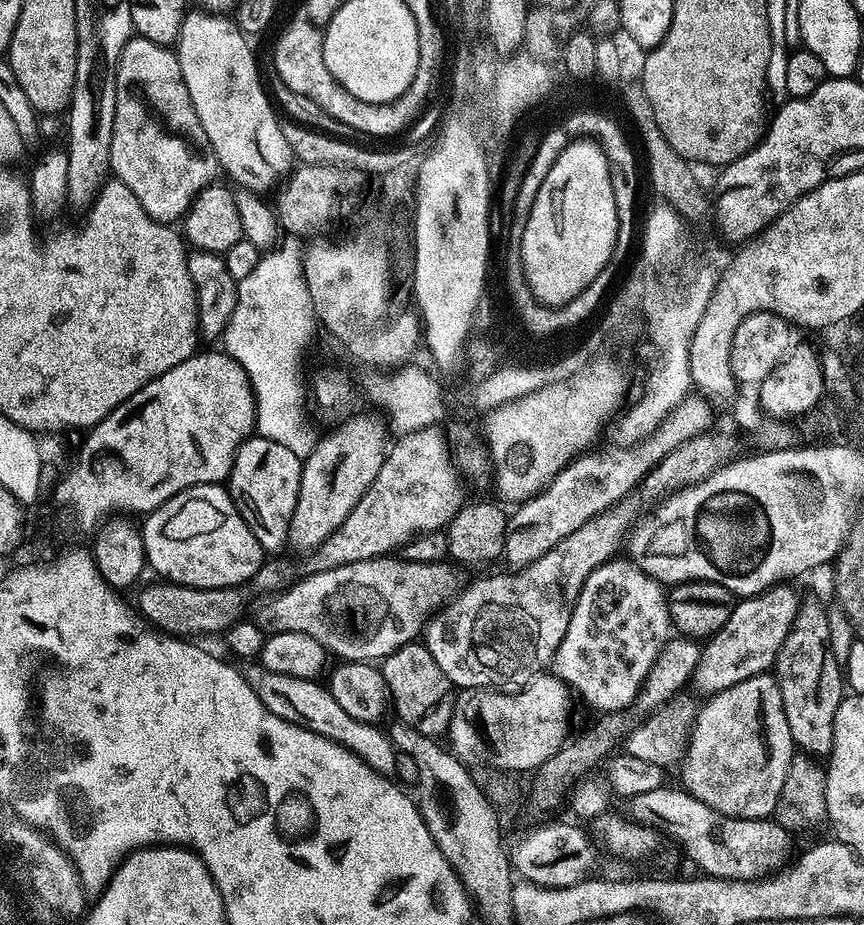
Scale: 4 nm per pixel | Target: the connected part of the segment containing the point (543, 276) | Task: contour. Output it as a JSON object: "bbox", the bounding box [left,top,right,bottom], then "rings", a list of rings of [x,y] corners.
{"bbox":[520,138,618,306],"rings":[[[576,138],[573,144],[572,141],[565,143],[550,174],[546,174],[546,182],[542,182],[542,190],[538,190],[525,233],[521,236],[520,265],[524,267],[524,283],[528,284],[541,304],[559,306],[570,303],[593,282],[606,262],[610,262],[610,254],[617,238],[618,211],[615,210],[606,154],[602,154],[596,143],[587,138]]]}

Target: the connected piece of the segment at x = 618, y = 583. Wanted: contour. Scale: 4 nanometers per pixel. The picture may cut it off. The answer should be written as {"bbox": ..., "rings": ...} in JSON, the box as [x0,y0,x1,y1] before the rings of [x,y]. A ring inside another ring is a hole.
{"bbox":[550,559,670,713],"rings":[[[620,559],[607,560],[586,578],[570,614],[566,638],[562,638],[550,665],[551,671],[567,684],[579,699],[581,696],[590,707],[600,708],[601,713],[619,711],[636,696],[654,658],[670,636],[665,585],[647,576],[631,559]]]}

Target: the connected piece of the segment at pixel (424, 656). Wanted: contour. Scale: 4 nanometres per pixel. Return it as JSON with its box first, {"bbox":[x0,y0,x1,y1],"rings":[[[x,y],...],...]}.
{"bbox":[382,642,457,737],"rings":[[[420,642],[402,645],[401,648],[384,657],[382,671],[390,693],[391,707],[394,712],[396,708],[397,714],[400,715],[397,716],[399,723],[414,726],[414,730],[427,736],[443,737],[452,721],[452,712],[456,709],[457,693],[454,691],[454,685],[446,678],[446,674],[442,674],[442,666],[438,666],[438,662],[434,662],[434,654],[430,654],[428,647]]]}

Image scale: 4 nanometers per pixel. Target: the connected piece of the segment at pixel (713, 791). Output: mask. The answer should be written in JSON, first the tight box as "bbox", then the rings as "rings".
{"bbox":[680,674,794,820],"rings":[[[761,674],[746,678],[746,682],[738,682],[726,690],[715,692],[701,704],[704,705],[695,713],[688,744],[682,755],[684,769],[680,776],[684,779],[683,787],[694,798],[698,798],[698,802],[706,802],[710,810],[718,810],[718,814],[747,820],[769,819],[776,811],[776,803],[780,800],[794,755],[790,725],[786,722],[782,694],[775,675]]]}

